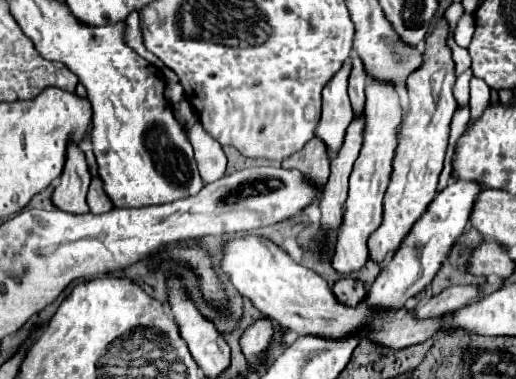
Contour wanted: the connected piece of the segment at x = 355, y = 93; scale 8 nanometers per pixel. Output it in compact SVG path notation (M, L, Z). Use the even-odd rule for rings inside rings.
M355 52L351 54L351 60L353 60L353 72L349 76L349 98L351 98L351 104L353 104L355 116L363 116L363 112L365 112L365 78L367 78L367 72L365 72L365 66L363 66L361 58Z

